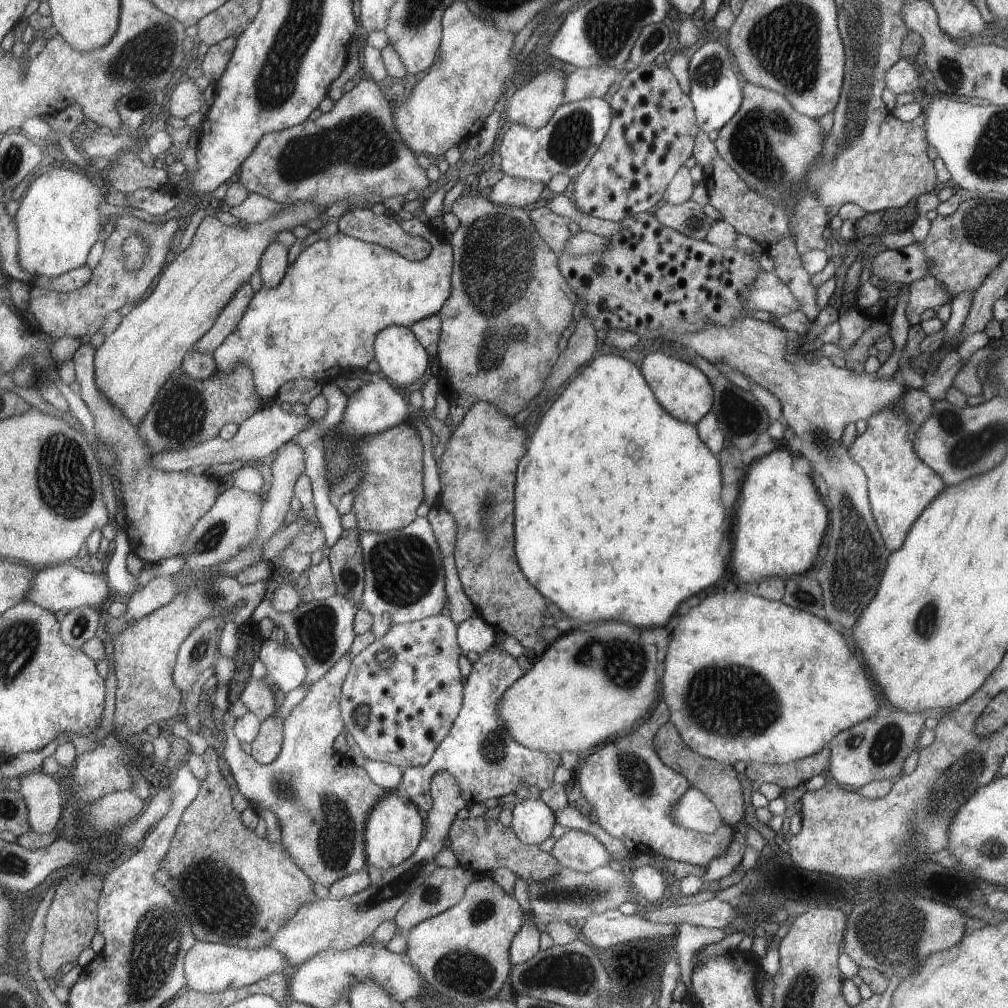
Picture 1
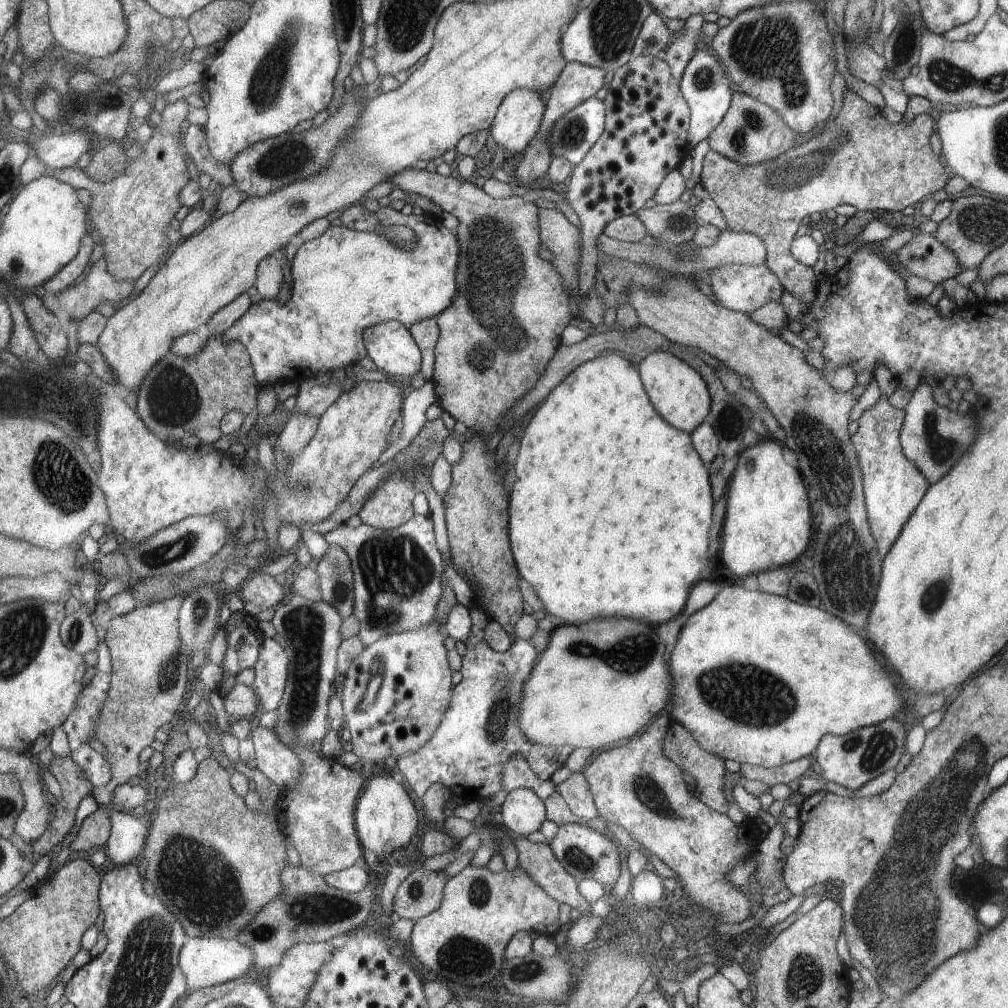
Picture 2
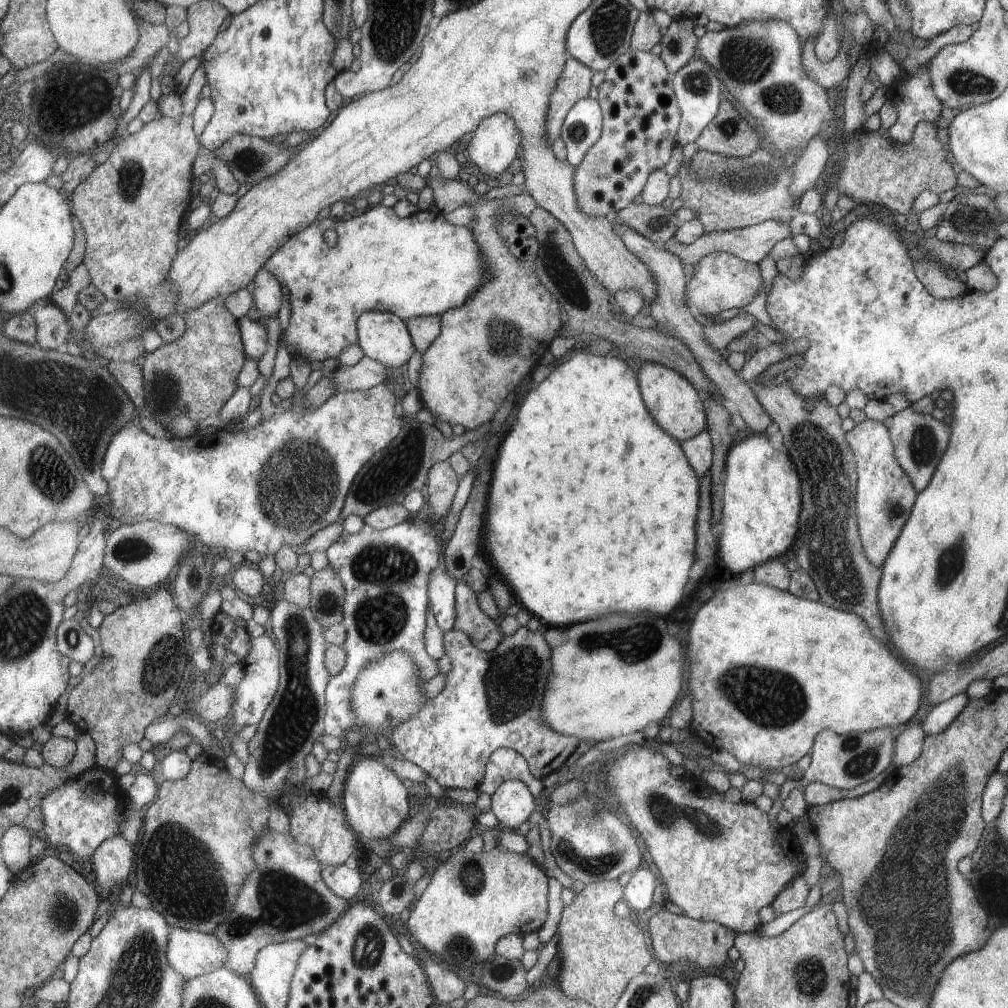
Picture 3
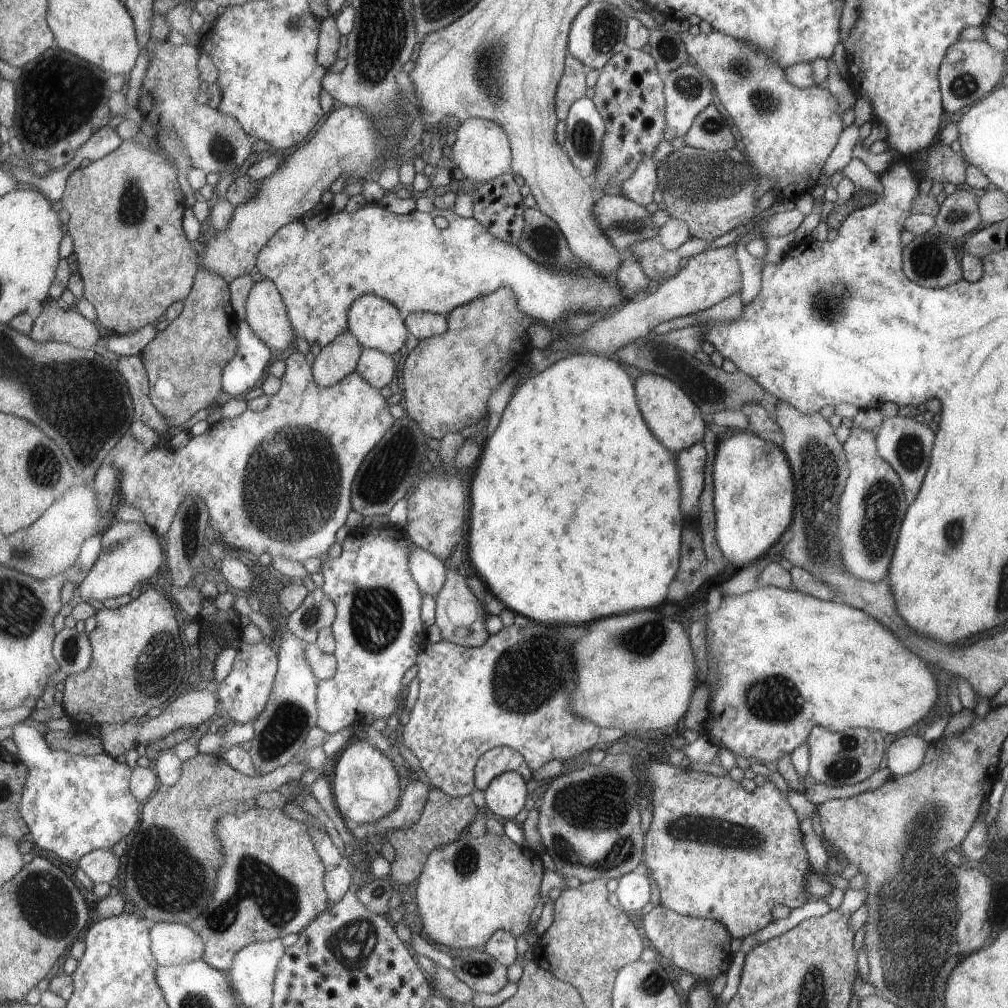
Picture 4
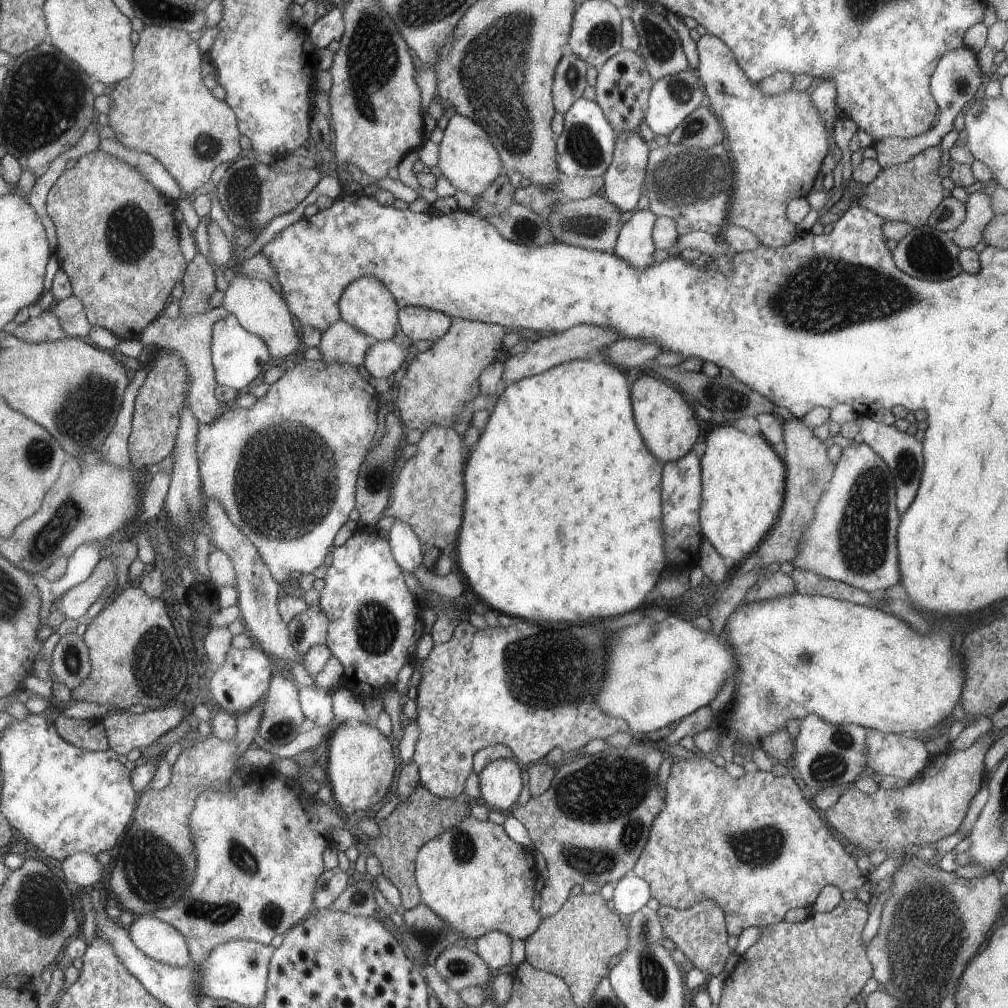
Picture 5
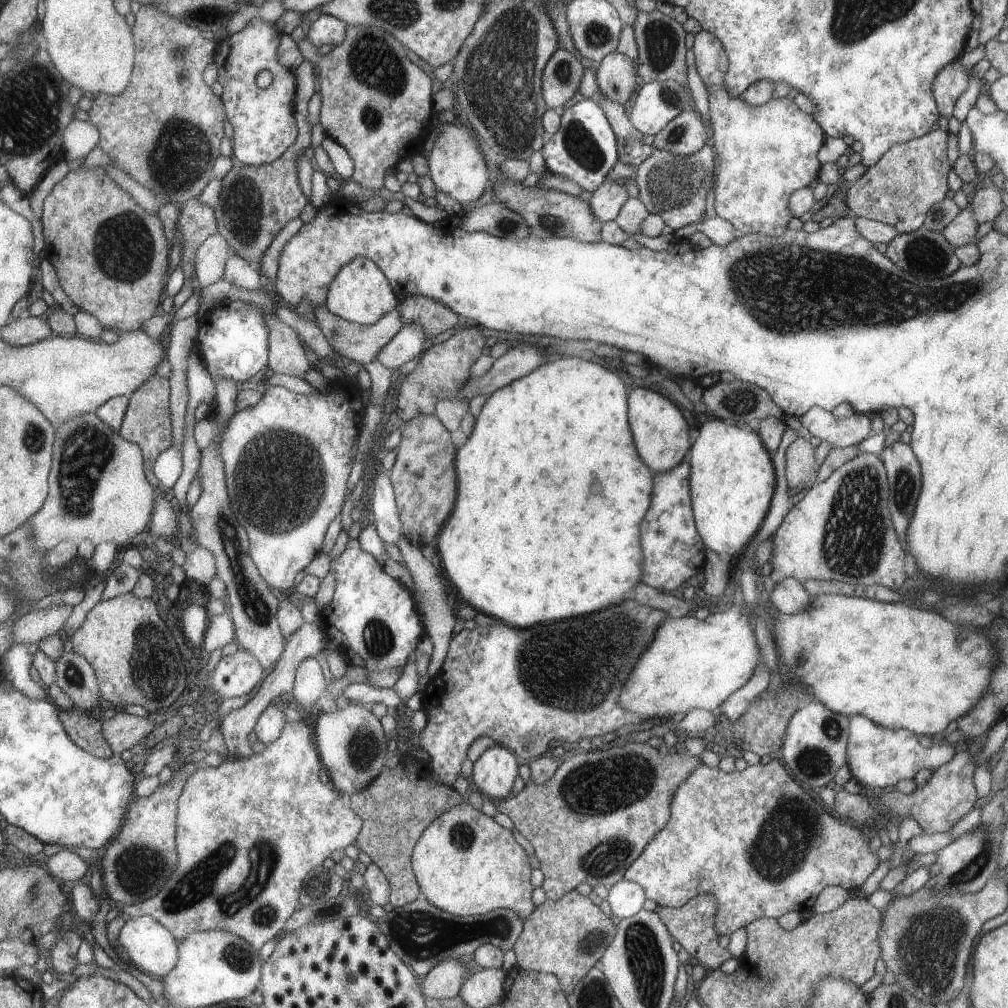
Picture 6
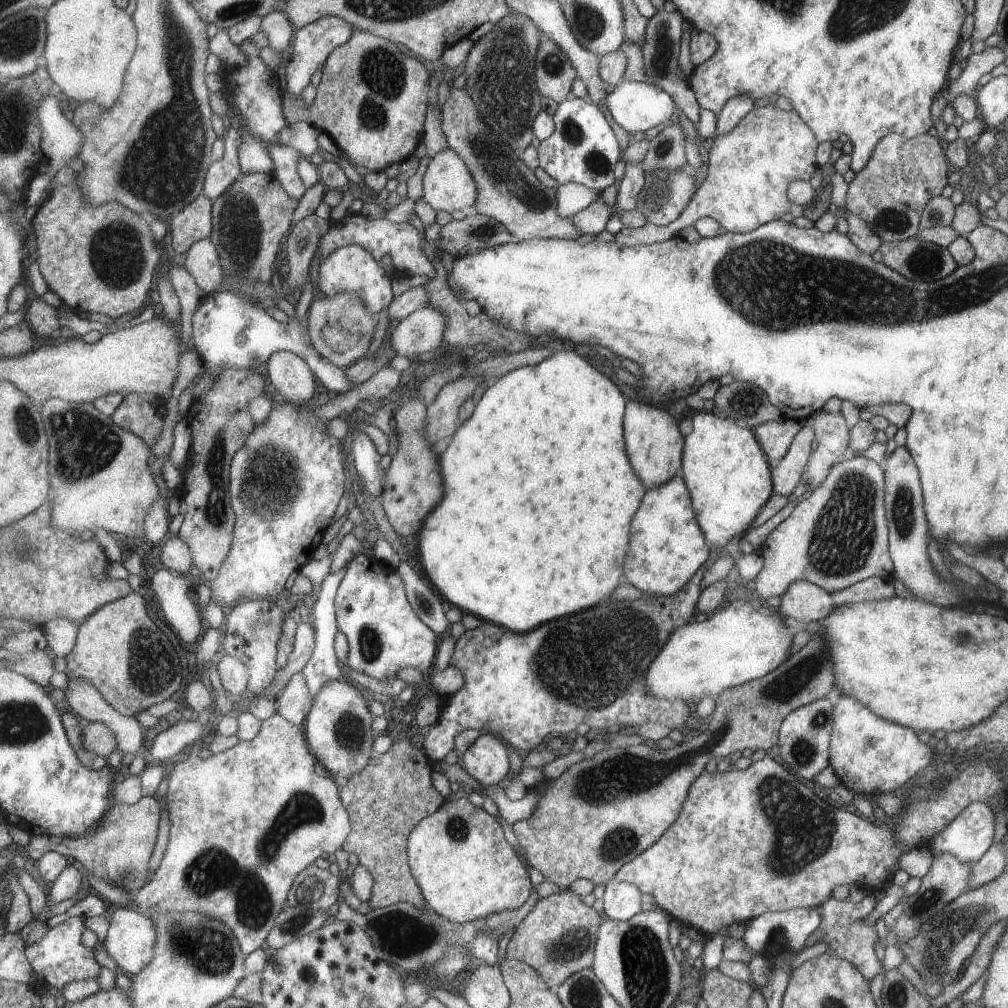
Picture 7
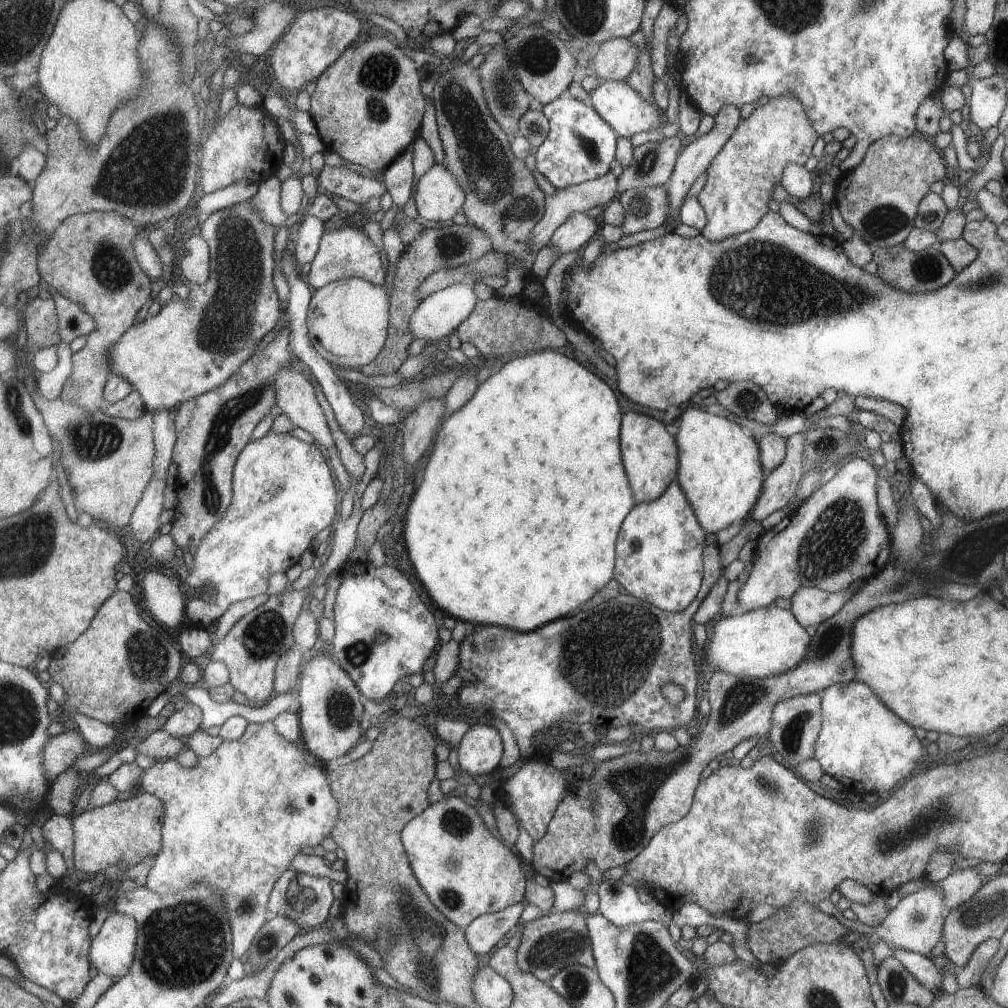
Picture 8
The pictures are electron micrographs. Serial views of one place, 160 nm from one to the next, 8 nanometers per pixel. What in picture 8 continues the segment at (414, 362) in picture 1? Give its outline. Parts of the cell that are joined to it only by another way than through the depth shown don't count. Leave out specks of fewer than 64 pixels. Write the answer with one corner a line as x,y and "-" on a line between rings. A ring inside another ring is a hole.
341,226
330,232
322,230
317,252
310,264
305,282
311,290
319,289
339,278
356,277
363,278
371,284
383,284
383,268
381,268
377,250
363,234
357,232
355,226

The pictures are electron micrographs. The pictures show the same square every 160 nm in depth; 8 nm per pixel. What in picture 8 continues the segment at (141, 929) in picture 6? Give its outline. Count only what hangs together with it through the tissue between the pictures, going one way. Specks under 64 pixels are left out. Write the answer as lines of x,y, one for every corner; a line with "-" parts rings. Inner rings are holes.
118,912
109,915
98,934
92,938
91,948
89,948
91,966
96,968
99,973
107,974
115,980
126,976
135,961
138,935
137,920
133,916
125,916

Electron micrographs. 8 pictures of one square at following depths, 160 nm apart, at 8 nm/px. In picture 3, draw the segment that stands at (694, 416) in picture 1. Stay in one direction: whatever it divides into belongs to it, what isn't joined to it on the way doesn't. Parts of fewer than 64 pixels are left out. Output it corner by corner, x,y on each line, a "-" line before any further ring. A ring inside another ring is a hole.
645,361
640,364
638,381
642,401
654,421
668,435
682,442
699,434
705,428
705,412
697,396
697,390
682,374
662,364

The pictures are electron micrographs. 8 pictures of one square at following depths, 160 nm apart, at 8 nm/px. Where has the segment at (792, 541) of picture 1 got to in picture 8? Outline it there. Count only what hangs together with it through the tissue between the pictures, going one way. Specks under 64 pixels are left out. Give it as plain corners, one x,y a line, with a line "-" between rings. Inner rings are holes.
689,406
677,416
677,420
679,426
675,438
680,457
676,481
685,492
702,529
715,534
721,528
729,526
733,520
743,520
751,510
751,506
755,506
762,492
763,474
761,474
762,466
759,466
760,454
757,444
753,442
753,437
749,438
737,424
733,424
733,421
729,422
725,417
706,413
700,407

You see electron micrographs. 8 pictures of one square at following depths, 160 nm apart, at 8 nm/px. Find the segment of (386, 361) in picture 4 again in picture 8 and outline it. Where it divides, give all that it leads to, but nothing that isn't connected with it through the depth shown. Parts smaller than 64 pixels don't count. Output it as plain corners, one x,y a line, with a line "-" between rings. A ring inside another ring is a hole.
453,283
449,287
429,294
418,304
418,308
411,314
409,332
413,332
413,338
425,340
431,346
439,338
455,331
477,304
477,296
473,293
472,285

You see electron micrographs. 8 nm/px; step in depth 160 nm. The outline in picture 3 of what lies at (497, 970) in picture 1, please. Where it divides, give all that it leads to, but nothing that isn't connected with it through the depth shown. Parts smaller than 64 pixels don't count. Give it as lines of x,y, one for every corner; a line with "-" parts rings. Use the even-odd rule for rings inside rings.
499,846
474,854
456,848
447,860
434,868
427,887
410,909
405,922
407,930
442,965
472,962
478,966
494,955
496,943
506,934
523,935
541,928
547,914
547,876
543,882
543,873
527,855
510,853

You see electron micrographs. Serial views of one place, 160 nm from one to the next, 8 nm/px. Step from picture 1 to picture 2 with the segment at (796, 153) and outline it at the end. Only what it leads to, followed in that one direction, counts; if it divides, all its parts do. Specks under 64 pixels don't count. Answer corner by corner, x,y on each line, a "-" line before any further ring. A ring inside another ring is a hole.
736,90
732,95
732,105
722,118
722,122
707,136
711,150
740,165
756,165
785,153
799,144
795,133
780,117
780,114
765,103

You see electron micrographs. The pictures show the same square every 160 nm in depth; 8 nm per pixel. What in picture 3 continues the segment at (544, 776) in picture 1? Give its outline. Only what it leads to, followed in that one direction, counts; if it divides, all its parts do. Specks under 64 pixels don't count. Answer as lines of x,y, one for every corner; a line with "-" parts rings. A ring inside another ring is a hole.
520,626
514,634
504,635
504,637
499,641
499,644
495,646
493,650
482,651
470,641
470,636
462,630
451,629
444,633
443,636
443,646
444,654
450,658
451,670
446,673
447,678
445,678
445,684
434,698
426,700
424,708
415,716
412,717
406,723
402,723
391,732
389,736
390,745
393,746
397,752
399,758
408,760
411,764
419,766
419,768
431,776
439,786
443,788
465,788
467,790
475,790
478,788
479,784
483,782
484,773
486,772
486,765
488,758
494,750
502,747
509,747
515,750
523,756
528,764
529,772
538,779
542,779
547,774
562,770
563,764
567,757
575,750
575,747
579,743
578,738
572,736
565,736
555,731
552,731
545,723
540,720
539,711
541,710
543,691
545,685
548,682
548,674
551,673
552,661
551,661
551,648
545,642
545,639
541,634
536,631
529,631
525,626

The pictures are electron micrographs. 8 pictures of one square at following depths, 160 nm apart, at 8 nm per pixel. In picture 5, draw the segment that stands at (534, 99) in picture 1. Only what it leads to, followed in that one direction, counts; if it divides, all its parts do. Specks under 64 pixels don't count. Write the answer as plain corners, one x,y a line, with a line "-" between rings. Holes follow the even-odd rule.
459,114
448,117
447,126
442,131
443,136
437,144
436,166
441,172
439,176
443,176
455,190
469,197
479,196
479,192
487,190
498,178
502,164
489,135
477,123

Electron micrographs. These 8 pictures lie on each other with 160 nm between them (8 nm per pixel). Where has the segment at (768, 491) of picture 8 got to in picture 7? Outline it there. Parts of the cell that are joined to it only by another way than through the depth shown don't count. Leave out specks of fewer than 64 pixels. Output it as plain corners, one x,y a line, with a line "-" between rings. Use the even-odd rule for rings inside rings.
804,424
803,428
793,436
793,440
791,440
787,452
779,460
779,464
772,468
775,494
793,497
799,491
795,484
805,468
805,462
807,462
809,450
811,450
813,431
808,424

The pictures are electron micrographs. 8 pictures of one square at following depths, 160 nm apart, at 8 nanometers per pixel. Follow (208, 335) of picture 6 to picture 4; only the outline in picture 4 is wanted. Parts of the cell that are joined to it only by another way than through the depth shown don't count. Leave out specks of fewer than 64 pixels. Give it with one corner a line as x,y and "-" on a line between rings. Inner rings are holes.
238,320
236,325
234,339
238,346
223,368
221,384
226,398
241,399
263,374
269,360
269,348
252,333
244,320

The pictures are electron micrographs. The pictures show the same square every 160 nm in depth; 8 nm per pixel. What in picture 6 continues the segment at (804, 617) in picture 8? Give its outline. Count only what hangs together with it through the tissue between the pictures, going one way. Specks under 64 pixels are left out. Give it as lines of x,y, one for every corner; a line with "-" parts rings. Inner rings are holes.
787,577
781,582
775,583
774,589
768,596
771,604
783,615
798,613
813,598
805,592
801,582
793,577

